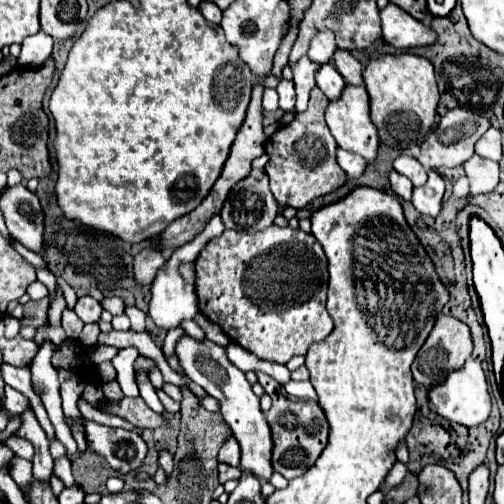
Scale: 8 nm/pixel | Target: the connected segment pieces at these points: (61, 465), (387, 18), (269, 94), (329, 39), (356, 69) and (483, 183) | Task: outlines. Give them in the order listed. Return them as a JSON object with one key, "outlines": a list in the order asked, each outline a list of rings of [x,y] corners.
{"outlines":[[[[66,456],[54,460],[53,473],[58,478],[61,478],[64,487],[69,488],[75,484],[75,479],[72,475],[71,462]]],[[[387,4],[381,10],[383,40],[399,50],[413,46],[427,46],[437,40],[437,34],[401,10],[397,4]]],[[[267,88],[265,90],[265,94],[263,94],[263,108],[271,110],[271,112],[279,110],[279,94],[277,94],[275,88]]],[[[324,30],[317,33],[311,41],[307,56],[313,62],[326,64],[331,58],[331,54],[337,50],[335,35],[331,30]]],[[[337,50],[335,64],[339,74],[345,78],[351,86],[363,86],[363,64],[357,62],[347,50]]],[[[481,156],[469,158],[465,164],[465,174],[471,182],[471,194],[489,194],[497,188],[499,184],[499,164],[493,160],[485,160]]]]}

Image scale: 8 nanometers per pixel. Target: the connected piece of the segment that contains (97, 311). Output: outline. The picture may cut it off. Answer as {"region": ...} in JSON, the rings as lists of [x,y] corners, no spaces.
{"region":[[[81,296],[75,304],[75,312],[83,322],[97,322],[101,318],[101,304],[91,296]]]}

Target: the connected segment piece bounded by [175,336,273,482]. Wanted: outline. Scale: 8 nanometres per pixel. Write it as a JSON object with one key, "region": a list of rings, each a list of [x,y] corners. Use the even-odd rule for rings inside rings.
{"region":[[[183,336],[177,342],[175,354],[181,360],[181,366],[185,370],[185,374],[199,384],[201,388],[207,390],[207,394],[211,394],[213,398],[217,398],[221,402],[221,414],[223,420],[229,424],[233,436],[237,438],[239,446],[241,446],[241,462],[239,468],[245,474],[253,474],[257,476],[261,482],[267,482],[273,474],[273,464],[271,464],[271,456],[273,456],[273,440],[271,440],[271,428],[265,420],[265,414],[259,408],[259,396],[253,394],[251,384],[247,382],[245,374],[233,366],[225,354],[225,348],[213,344],[211,340],[205,342],[195,342],[189,336]]]}

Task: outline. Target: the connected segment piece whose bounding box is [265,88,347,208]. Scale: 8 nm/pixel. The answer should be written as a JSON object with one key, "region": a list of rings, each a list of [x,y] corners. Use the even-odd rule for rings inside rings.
{"region":[[[319,88],[311,90],[309,108],[293,118],[293,122],[281,126],[267,142],[265,152],[269,154],[269,162],[265,172],[271,180],[271,192],[279,206],[293,206],[303,208],[313,198],[329,194],[333,188],[341,186],[347,178],[345,172],[339,168],[335,160],[337,142],[333,140],[327,124],[325,124],[325,110],[329,100]]]}

